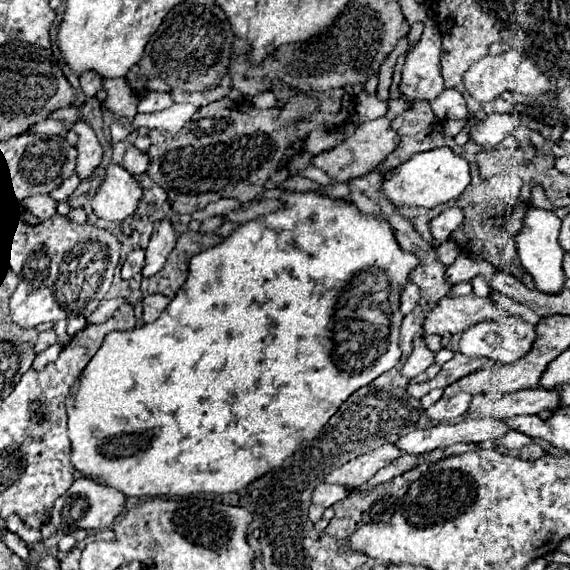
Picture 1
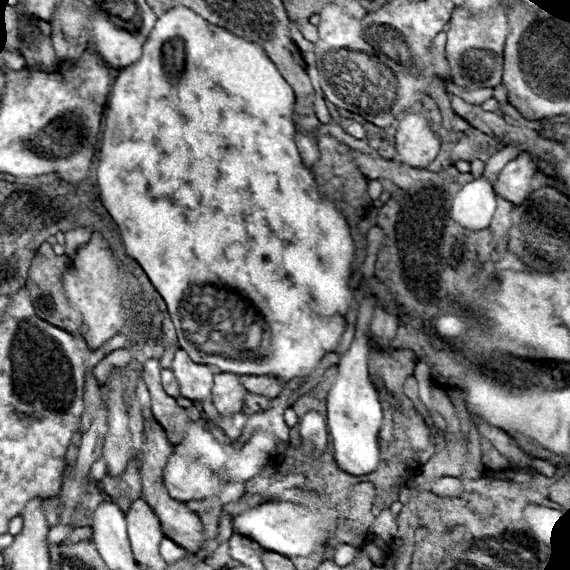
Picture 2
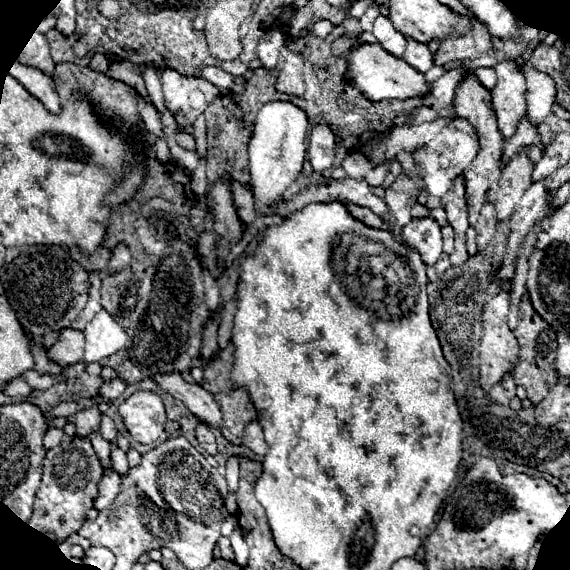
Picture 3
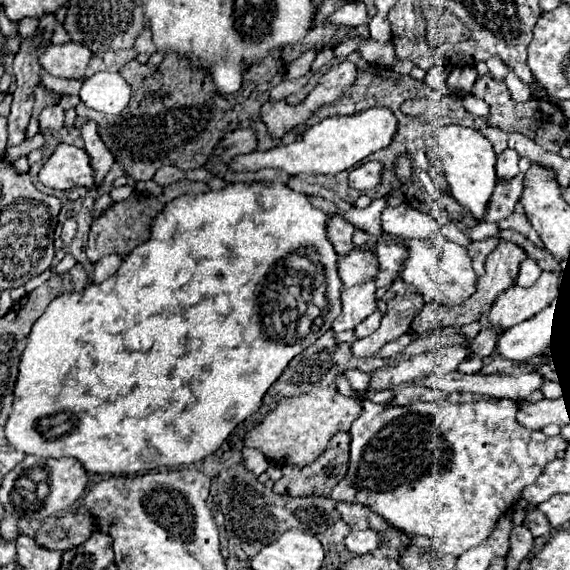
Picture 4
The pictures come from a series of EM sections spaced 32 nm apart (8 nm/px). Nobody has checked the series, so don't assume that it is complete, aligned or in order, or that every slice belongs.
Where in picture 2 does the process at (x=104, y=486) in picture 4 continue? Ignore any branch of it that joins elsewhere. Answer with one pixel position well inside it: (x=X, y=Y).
(x=49, y=122)

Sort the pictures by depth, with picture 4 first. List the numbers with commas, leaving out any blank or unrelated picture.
4, 2, 3, 1

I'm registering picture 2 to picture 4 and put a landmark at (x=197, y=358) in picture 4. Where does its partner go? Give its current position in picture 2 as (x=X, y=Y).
(x=193, y=210)

